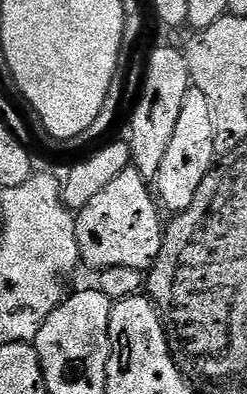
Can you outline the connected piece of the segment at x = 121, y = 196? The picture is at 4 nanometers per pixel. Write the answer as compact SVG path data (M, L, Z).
M128 168L117 180L105 184L105 189L94 200L89 200L85 208L78 210L75 227L80 259L86 265L88 262L95 266L96 271L109 268L146 271L154 266L163 247L165 222L159 219L159 214L161 210L148 179L143 178L139 170Z

